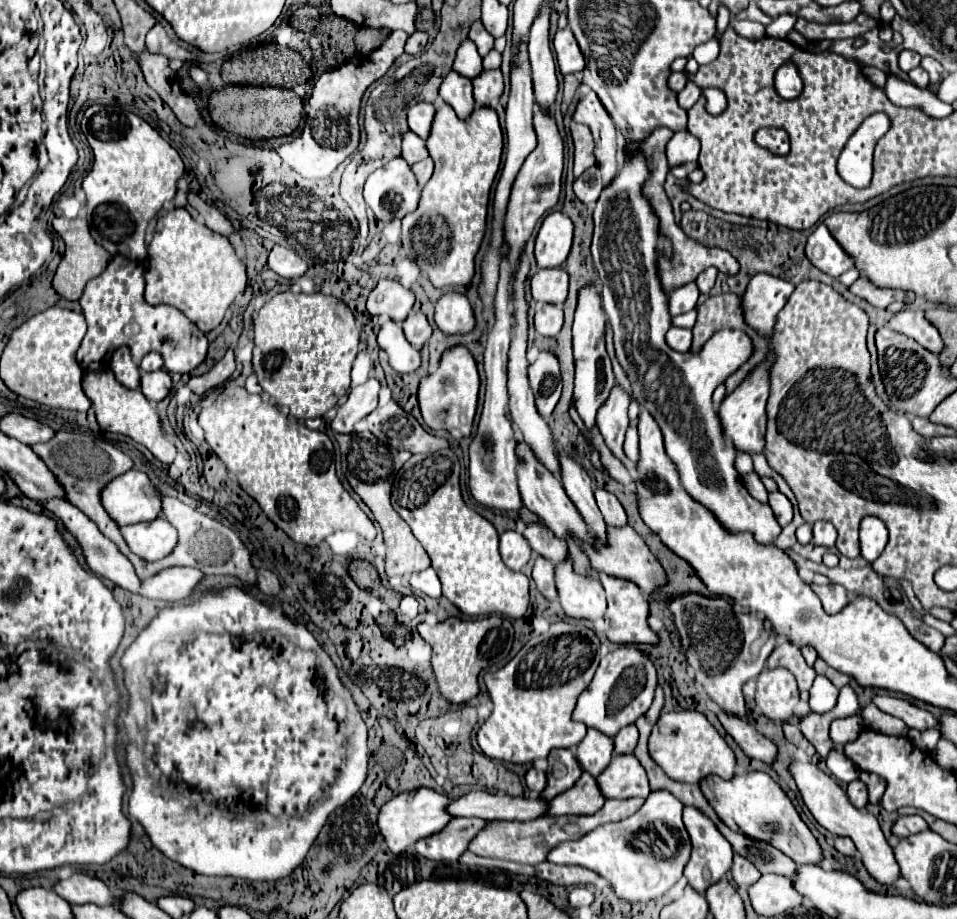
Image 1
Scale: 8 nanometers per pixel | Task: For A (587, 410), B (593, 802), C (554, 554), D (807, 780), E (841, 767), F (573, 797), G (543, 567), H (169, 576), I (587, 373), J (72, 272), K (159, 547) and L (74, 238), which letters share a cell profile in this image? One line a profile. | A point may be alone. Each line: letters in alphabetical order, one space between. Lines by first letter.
A I
B F
C
D
E
G
H
J L
K

